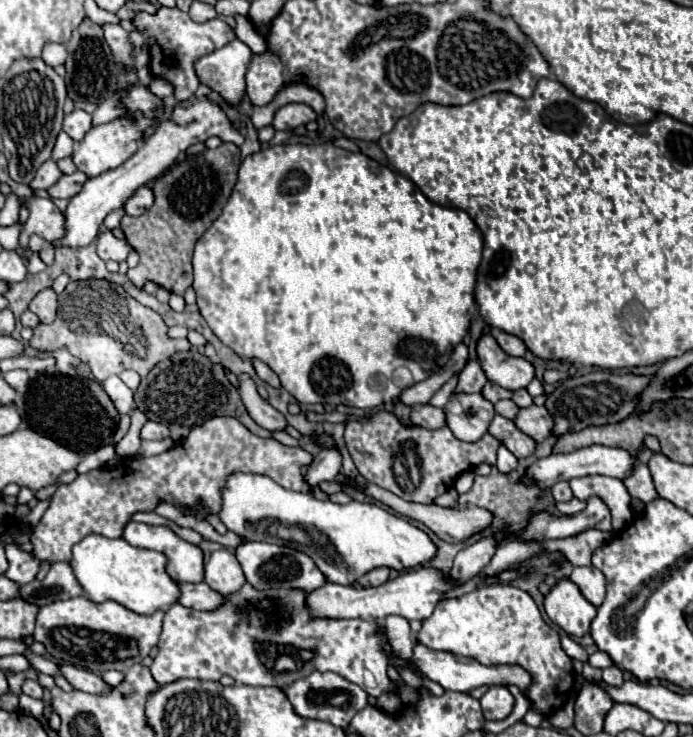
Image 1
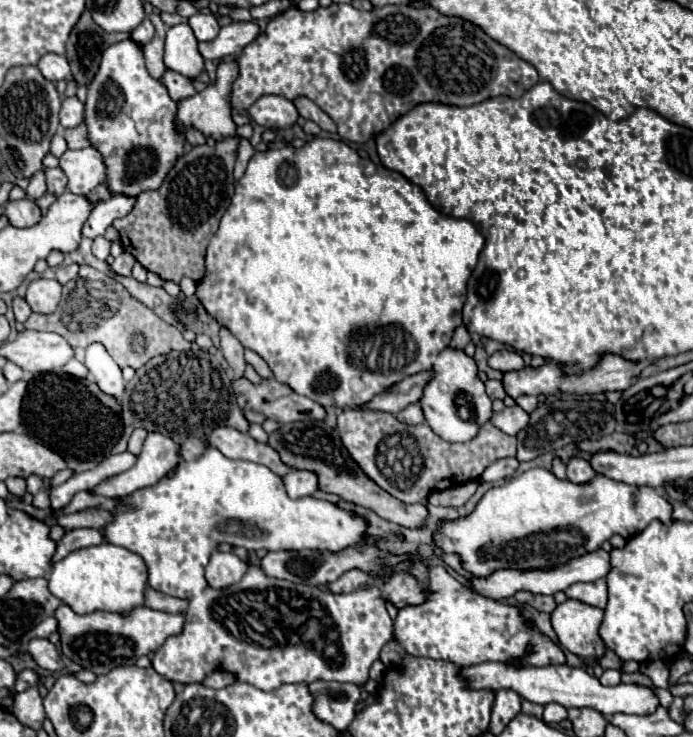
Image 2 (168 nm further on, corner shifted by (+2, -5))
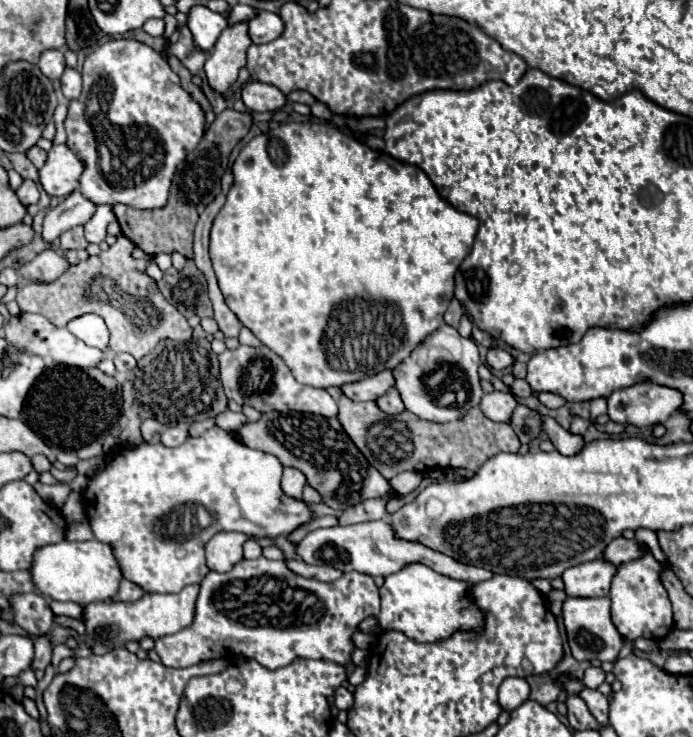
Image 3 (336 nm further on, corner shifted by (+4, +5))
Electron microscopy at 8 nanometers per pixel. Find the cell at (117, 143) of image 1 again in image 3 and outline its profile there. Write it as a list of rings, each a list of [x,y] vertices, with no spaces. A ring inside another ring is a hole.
[[[52,145],[46,163],[38,169],[38,183],[50,197],[66,197],[78,187],[84,165],[66,145]]]

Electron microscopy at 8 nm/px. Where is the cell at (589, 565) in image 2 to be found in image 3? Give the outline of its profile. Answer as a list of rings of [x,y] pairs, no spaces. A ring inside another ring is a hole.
[[[626,537],[614,539],[608,545],[608,549],[604,551],[604,559],[612,561],[614,565],[622,565],[622,563],[628,563],[632,559],[640,559],[642,555],[644,555],[642,543],[636,539],[626,539]]]

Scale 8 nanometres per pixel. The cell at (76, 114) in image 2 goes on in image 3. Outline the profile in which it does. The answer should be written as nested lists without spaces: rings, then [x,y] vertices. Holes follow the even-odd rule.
[[[66,67],[66,71],[60,77],[60,81],[62,81],[62,93],[66,95],[66,99],[72,99],[72,97],[78,97],[80,95],[82,79],[80,79],[80,73],[76,69]]]

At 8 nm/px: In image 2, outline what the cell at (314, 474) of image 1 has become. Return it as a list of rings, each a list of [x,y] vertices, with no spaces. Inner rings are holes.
[[[292,469],[290,475],[286,475],[284,485],[292,499],[306,497],[318,489],[318,475],[314,471],[306,471],[306,469]]]

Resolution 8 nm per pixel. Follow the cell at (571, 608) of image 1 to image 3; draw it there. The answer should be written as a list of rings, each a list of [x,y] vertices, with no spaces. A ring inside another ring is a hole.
[[[568,597],[564,601],[564,627],[568,635],[568,645],[576,661],[614,661],[624,645],[624,637],[618,633],[610,617],[610,597]]]

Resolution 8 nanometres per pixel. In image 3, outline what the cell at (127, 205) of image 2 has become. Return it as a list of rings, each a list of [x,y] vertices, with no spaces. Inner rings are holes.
[[[72,191],[60,205],[56,205],[46,213],[42,237],[48,243],[52,243],[74,225],[84,225],[94,211],[96,211],[96,205],[92,205],[86,197],[82,197],[80,191]]]

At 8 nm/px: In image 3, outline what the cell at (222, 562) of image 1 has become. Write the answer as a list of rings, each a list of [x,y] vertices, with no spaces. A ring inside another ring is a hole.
[[[220,531],[206,543],[206,563],[212,571],[224,573],[242,559],[242,545],[248,535],[236,531]]]

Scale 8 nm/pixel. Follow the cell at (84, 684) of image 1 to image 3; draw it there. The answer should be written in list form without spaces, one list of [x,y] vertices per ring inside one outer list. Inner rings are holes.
[[[14,593],[10,597],[14,621],[32,637],[48,633],[54,623],[54,613],[50,603],[40,593]]]

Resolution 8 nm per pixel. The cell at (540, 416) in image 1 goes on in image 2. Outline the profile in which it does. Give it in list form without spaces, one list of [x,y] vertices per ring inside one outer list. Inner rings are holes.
[[[518,405],[506,407],[502,413],[496,413],[492,417],[492,423],[508,435],[516,435],[518,431],[522,431],[528,425],[528,421],[530,421],[530,415]]]

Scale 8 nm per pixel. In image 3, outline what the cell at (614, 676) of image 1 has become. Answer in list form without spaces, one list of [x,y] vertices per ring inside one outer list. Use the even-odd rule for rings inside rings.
[[[588,667],[584,671],[584,679],[582,683],[588,687],[588,689],[596,689],[600,683],[604,683],[604,671],[600,667]]]

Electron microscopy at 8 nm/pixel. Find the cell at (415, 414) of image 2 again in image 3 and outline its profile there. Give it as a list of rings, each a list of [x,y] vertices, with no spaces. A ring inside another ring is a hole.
[[[388,389],[382,397],[376,399],[376,405],[380,411],[384,411],[386,415],[396,415],[396,413],[402,413],[404,411],[404,403],[400,401],[400,395],[396,393],[396,389]]]

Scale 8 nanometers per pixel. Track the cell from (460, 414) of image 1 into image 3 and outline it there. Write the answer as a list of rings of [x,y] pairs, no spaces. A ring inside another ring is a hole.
[[[440,325],[440,329],[436,329],[434,333],[430,333],[418,347],[412,349],[410,357],[404,359],[400,365],[396,365],[392,369],[392,375],[394,375],[394,381],[396,381],[396,389],[400,391],[400,397],[402,397],[402,403],[404,407],[422,417],[422,419],[428,419],[428,421],[436,421],[436,423],[444,423],[444,421],[452,421],[456,417],[460,417],[466,409],[470,407],[476,407],[480,403],[480,397],[482,397],[482,389],[480,389],[480,379],[478,379],[478,367],[480,367],[480,353],[478,353],[478,347],[472,339],[464,339],[454,327],[450,325]],[[440,363],[452,363],[456,365],[458,369],[464,371],[466,375],[466,387],[468,387],[468,399],[464,401],[464,409],[462,407],[442,407],[438,405],[430,395],[428,395],[428,389],[424,387],[422,379],[426,373],[434,371]]]

